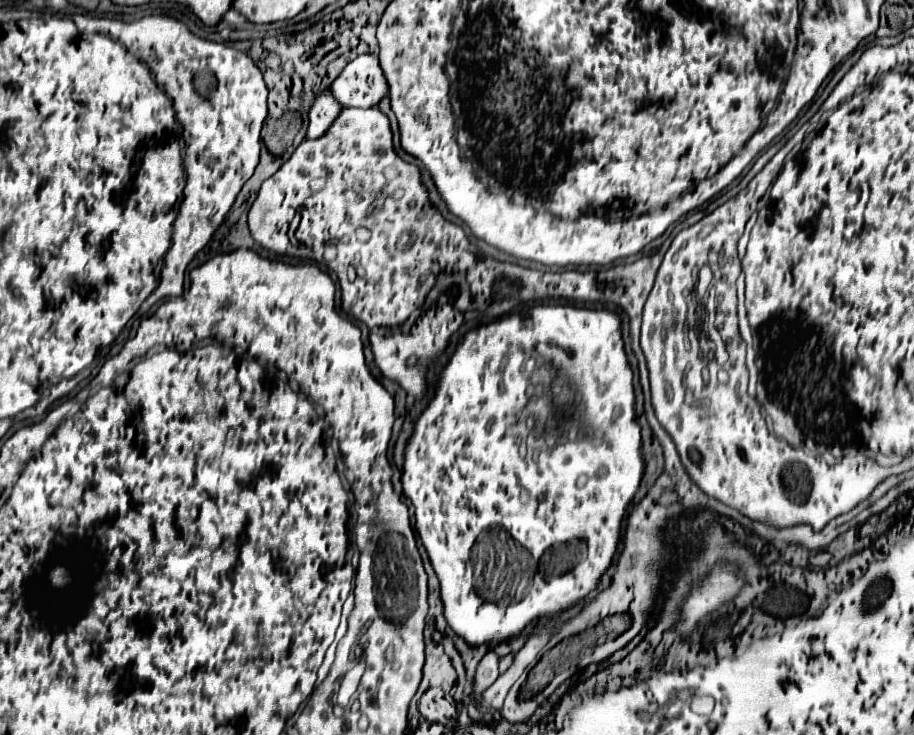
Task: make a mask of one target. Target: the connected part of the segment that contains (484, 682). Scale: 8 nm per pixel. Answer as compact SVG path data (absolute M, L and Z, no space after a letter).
M490 650L478 664L475 673L475 685L472 695L476 701L482 702L482 693L487 689L499 676L498 673L499 657Z

